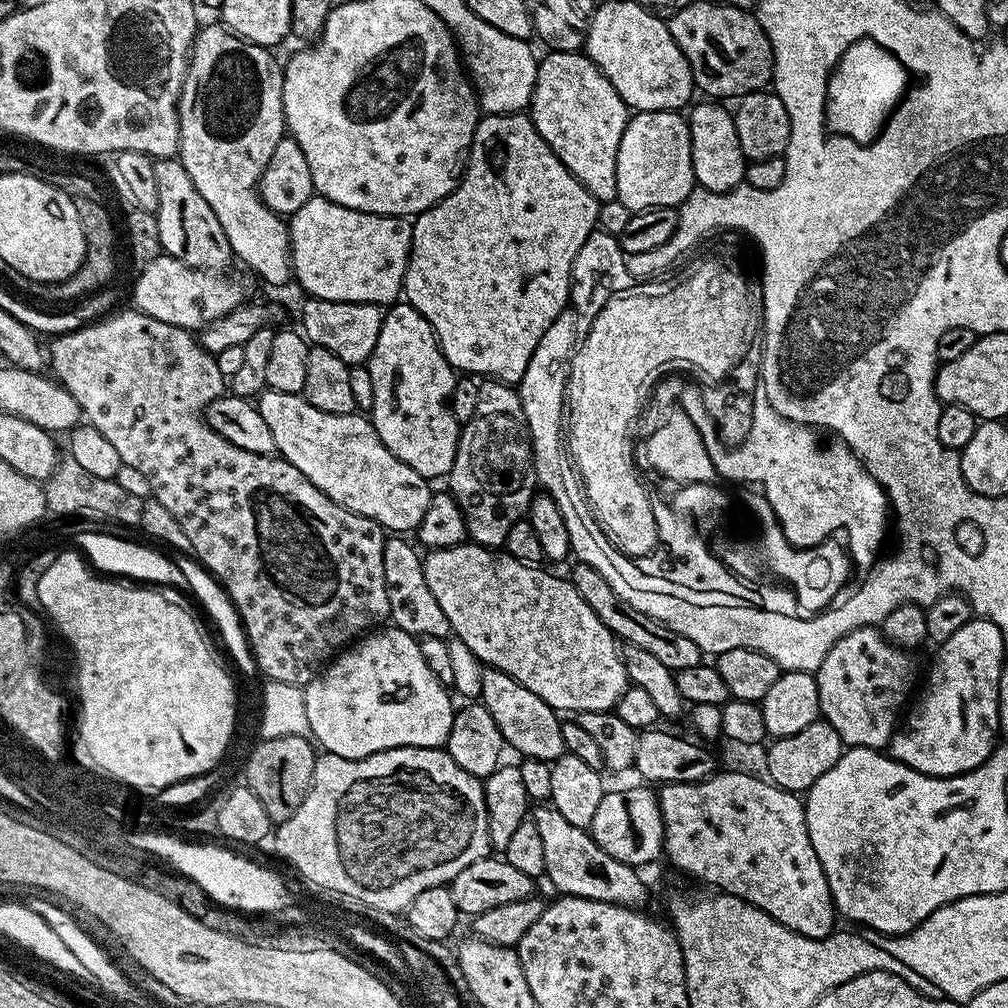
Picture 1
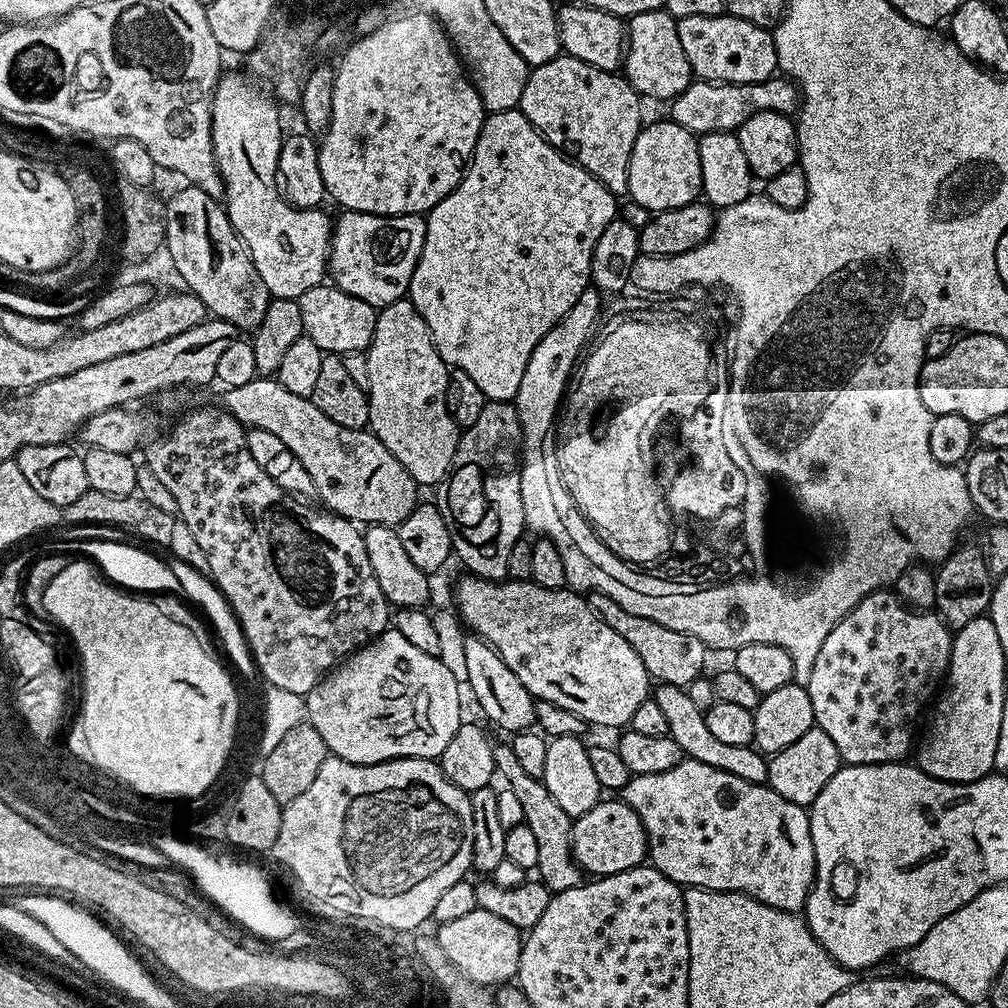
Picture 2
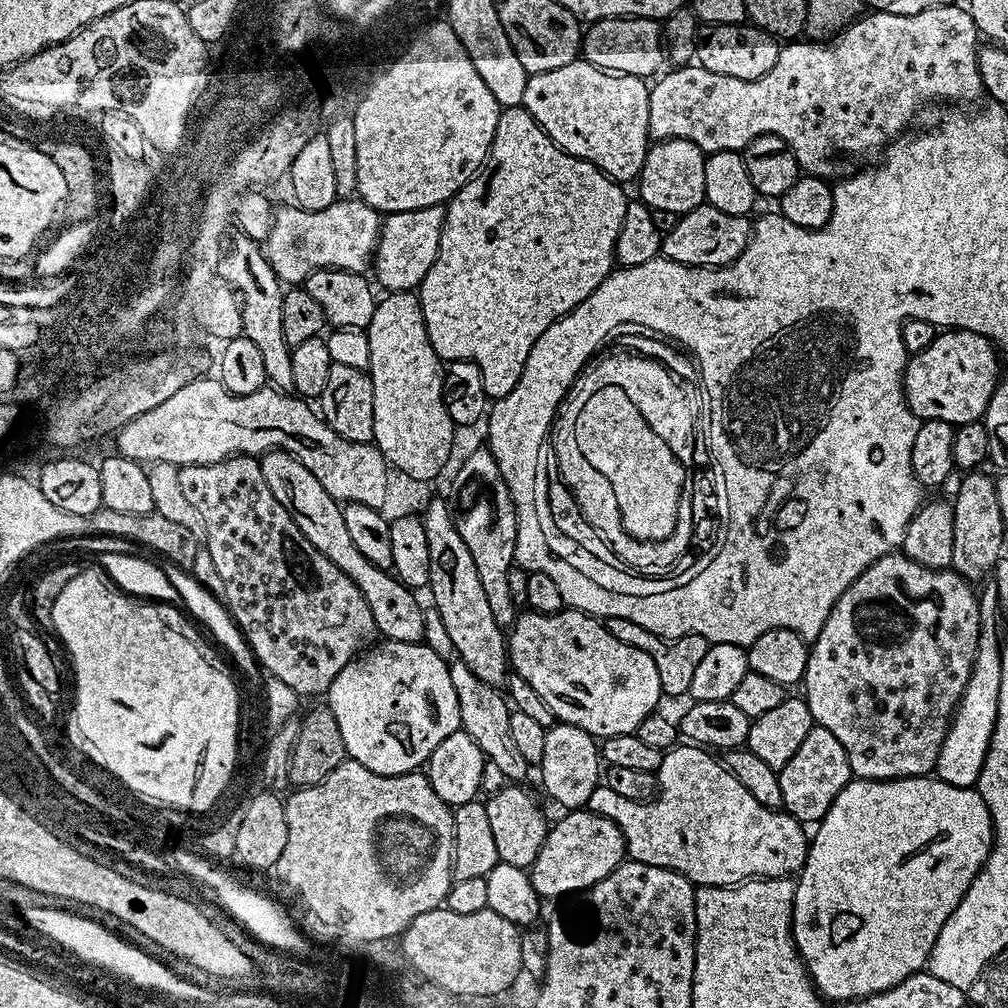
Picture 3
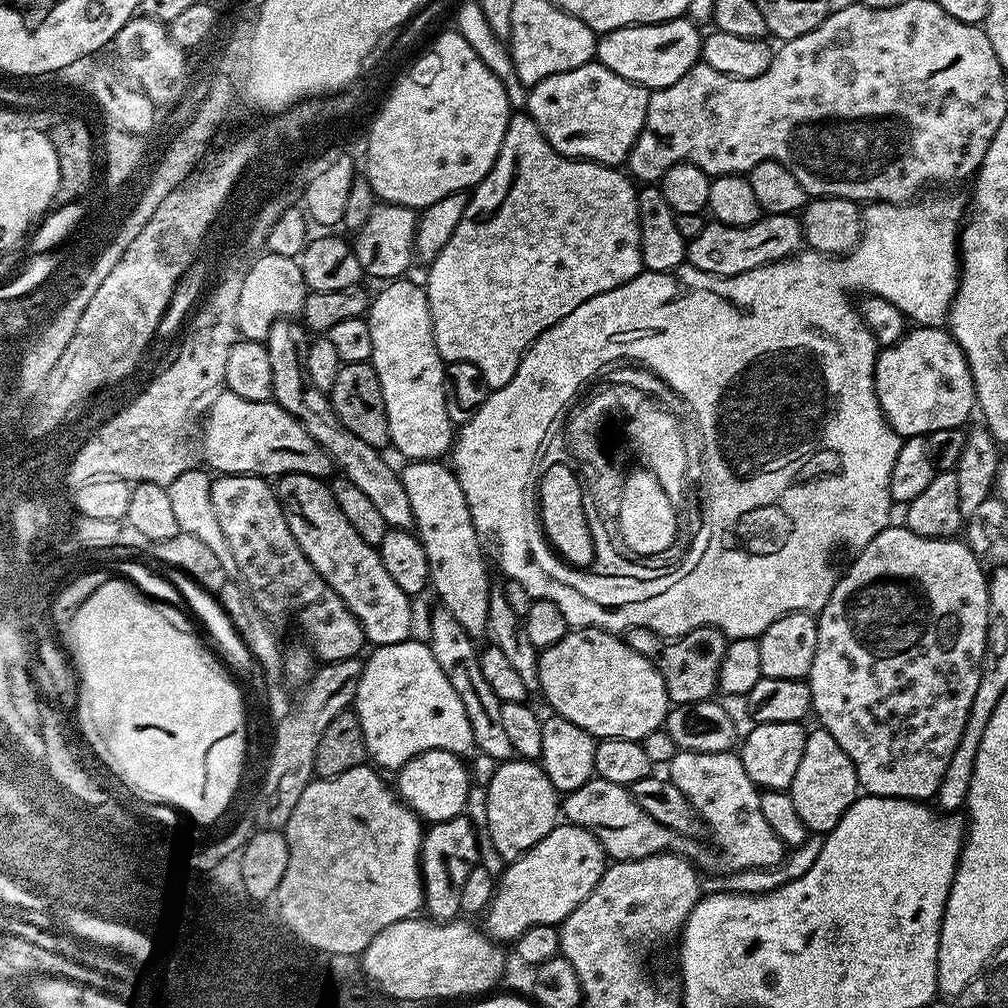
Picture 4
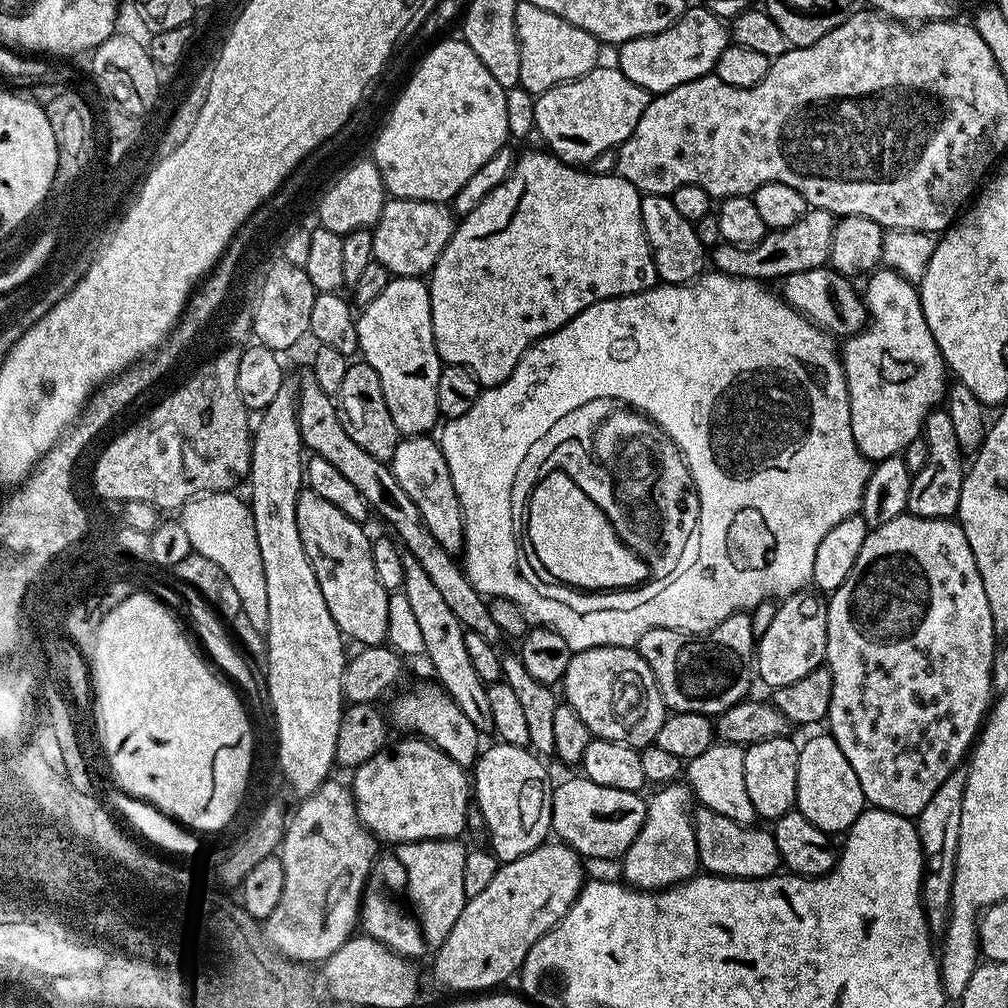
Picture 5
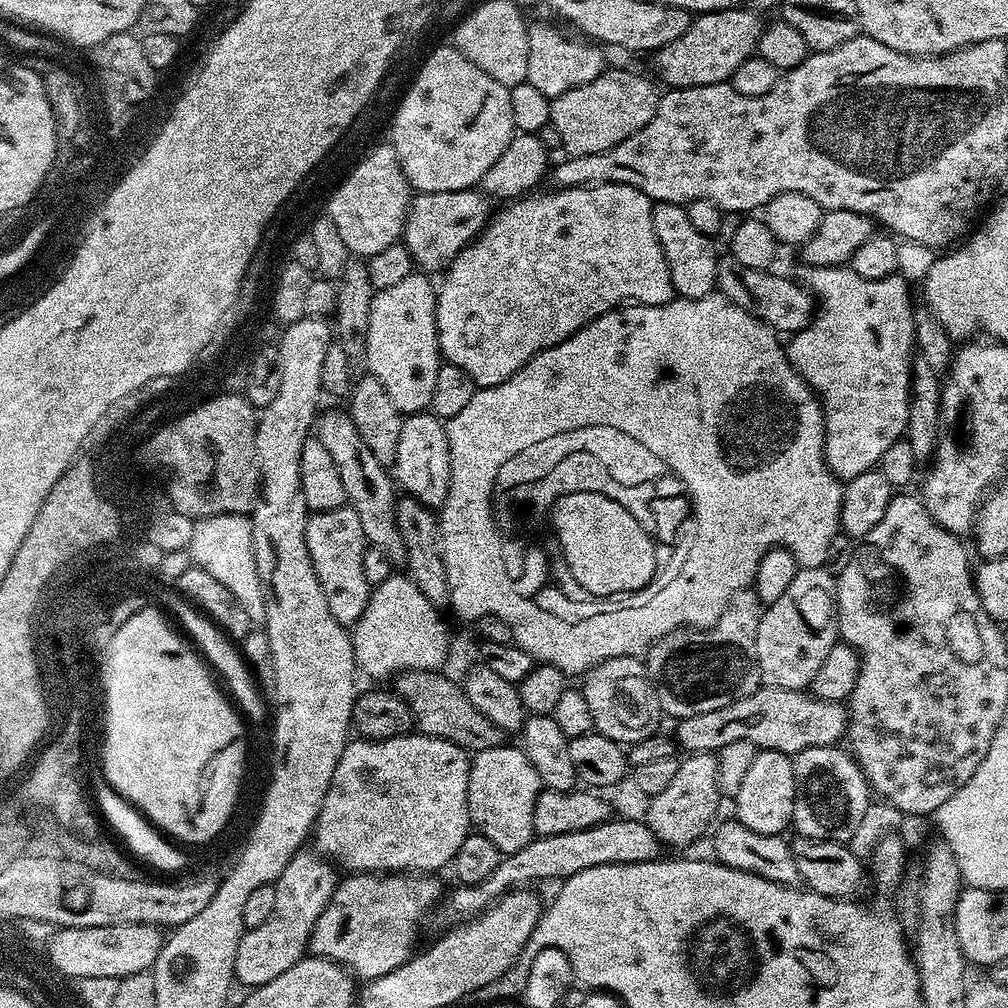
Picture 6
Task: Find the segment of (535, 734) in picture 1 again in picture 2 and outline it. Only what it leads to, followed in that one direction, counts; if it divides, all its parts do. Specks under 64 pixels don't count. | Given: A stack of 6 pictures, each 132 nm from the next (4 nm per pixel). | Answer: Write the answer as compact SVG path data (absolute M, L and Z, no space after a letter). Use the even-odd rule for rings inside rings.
M475 634L465 635L466 663L469 674L466 688L476 695L476 700L480 703L480 708L484 711L484 716L492 724L497 724L502 731L507 734L517 732L527 732L537 723L538 707L537 701L518 682L518 674L506 666L506 662L495 652L490 645Z

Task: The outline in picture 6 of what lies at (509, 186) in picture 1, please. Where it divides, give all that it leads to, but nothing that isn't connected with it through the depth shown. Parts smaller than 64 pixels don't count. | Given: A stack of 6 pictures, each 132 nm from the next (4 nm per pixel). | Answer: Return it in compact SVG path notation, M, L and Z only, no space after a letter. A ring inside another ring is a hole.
M589 184L578 188L556 188L551 191L537 191L535 194L505 203L501 207L504 209L501 212L499 209L484 225L480 235L452 259L451 264L443 273L444 281L438 284L436 333L440 343L440 355L447 363L466 370L466 374L470 374L470 378L476 383L477 388L489 388L506 382L533 354L570 338L577 330L585 328L590 321L597 320L598 317L612 311L613 308L619 308L629 302L665 304L666 301L673 299L670 270L666 266L662 246L654 234L653 201L649 200L646 194L642 194L642 190L634 190L634 186L625 184Z

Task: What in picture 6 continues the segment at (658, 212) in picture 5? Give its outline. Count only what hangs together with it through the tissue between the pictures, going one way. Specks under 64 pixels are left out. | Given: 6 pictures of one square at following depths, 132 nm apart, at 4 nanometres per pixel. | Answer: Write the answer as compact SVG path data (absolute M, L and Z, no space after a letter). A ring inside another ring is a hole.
M653 203L652 221L654 222L654 234L662 246L662 254L670 270L673 293L686 300L713 295L716 288L718 252L712 249L713 241L709 237L694 230L694 225L690 223L688 217L687 207L678 204Z

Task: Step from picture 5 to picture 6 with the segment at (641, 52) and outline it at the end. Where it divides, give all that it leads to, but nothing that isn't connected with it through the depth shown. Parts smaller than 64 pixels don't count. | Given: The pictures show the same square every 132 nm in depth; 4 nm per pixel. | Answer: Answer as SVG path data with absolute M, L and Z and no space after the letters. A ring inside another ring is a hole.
M748 6L701 12L682 38L674 38L670 46L662 46L655 52L651 57L652 64L669 89L723 84L731 81L734 70L738 70L742 62L756 55L758 38L764 33L764 26L765 21Z

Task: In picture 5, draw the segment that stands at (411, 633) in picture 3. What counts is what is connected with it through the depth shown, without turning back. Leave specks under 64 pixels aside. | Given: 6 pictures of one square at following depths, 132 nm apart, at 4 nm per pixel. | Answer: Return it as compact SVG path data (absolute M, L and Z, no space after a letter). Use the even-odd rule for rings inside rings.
M307 490L300 493L296 517L306 558L310 558L310 566L314 566L318 586L322 586L322 598L326 598L326 610L330 610L330 618L334 618L341 636L349 641L357 640L360 646L383 645L387 641L392 622L392 607L388 601L390 593L384 589L382 582L378 582L378 574L374 574L372 540L364 533L365 525L346 518L338 506L330 506L326 498L318 498L318 494Z

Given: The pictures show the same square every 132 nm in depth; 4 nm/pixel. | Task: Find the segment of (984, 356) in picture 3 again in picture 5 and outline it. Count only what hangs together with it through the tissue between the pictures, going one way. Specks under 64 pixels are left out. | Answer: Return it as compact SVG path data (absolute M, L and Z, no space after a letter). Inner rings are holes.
M884 266L867 277L868 289L862 295L868 306L869 321L857 336L849 336L842 344L842 363L850 394L850 430L858 450L869 462L899 456L910 442L921 439L926 418L945 399L950 373L930 326L922 314L920 294L915 283Z

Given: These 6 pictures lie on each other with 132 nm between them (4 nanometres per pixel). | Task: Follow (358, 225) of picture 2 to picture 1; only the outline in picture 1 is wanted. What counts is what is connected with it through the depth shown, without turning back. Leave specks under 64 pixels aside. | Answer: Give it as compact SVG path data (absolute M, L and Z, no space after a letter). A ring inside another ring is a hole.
M313 194L306 206L291 216L287 225L292 276L308 291L309 297L388 306L401 295L408 269L408 255L412 249L412 226L407 219L359 212L330 202L325 196Z

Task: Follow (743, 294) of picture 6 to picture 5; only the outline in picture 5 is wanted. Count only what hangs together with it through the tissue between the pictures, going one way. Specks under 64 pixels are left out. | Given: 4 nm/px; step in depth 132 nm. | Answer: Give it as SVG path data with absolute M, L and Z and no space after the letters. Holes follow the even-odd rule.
M825 266L814 270L802 270L783 277L778 292L792 305L795 312L802 313L814 326L818 326L833 337L847 338L857 336L870 319L863 295L858 288L856 292L852 284L855 283L849 277L835 272L831 266Z

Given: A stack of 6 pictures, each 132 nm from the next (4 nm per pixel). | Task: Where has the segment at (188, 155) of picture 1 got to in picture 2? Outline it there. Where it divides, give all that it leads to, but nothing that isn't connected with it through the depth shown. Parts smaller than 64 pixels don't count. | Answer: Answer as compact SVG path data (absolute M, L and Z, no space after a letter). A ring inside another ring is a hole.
M225 71L220 79L216 81L216 90L212 94L212 149L214 150L214 158L216 165L220 171L220 177L224 179L224 194L222 197L223 203L226 205L228 221L234 226L234 230L240 235L240 240L248 247L250 258L254 262L254 266L258 270L259 276L262 277L262 282L266 282L266 290L269 297L278 300L299 300L302 294L306 294L306 290L310 290L314 286L318 286L325 279L328 272L328 248L332 245L332 225L333 217L327 216L324 213L323 207L319 208L293 208L287 200L284 199L280 185L278 183L278 158L280 157L280 146L282 143L282 131L280 132L280 112L277 101L266 92L264 94L263 87L252 76L240 72Z

